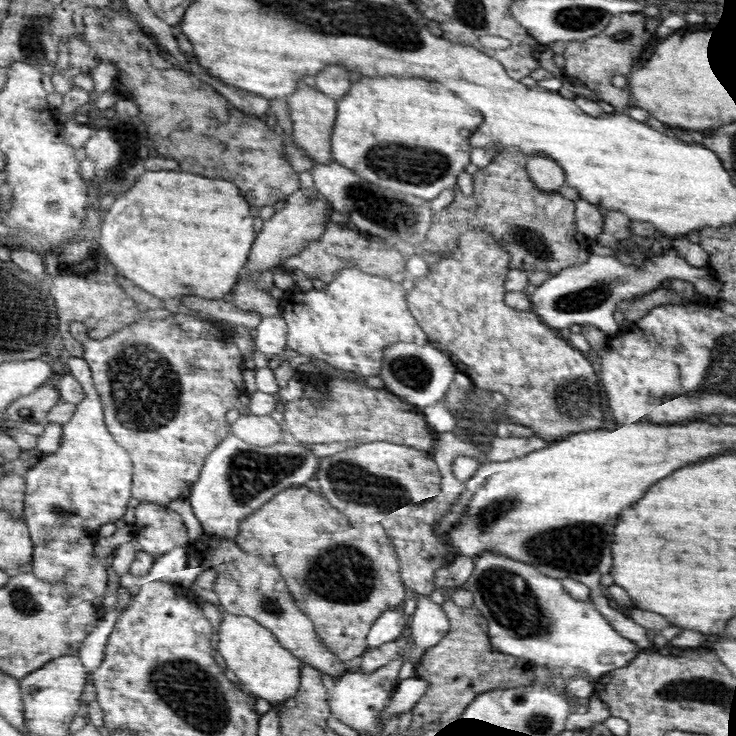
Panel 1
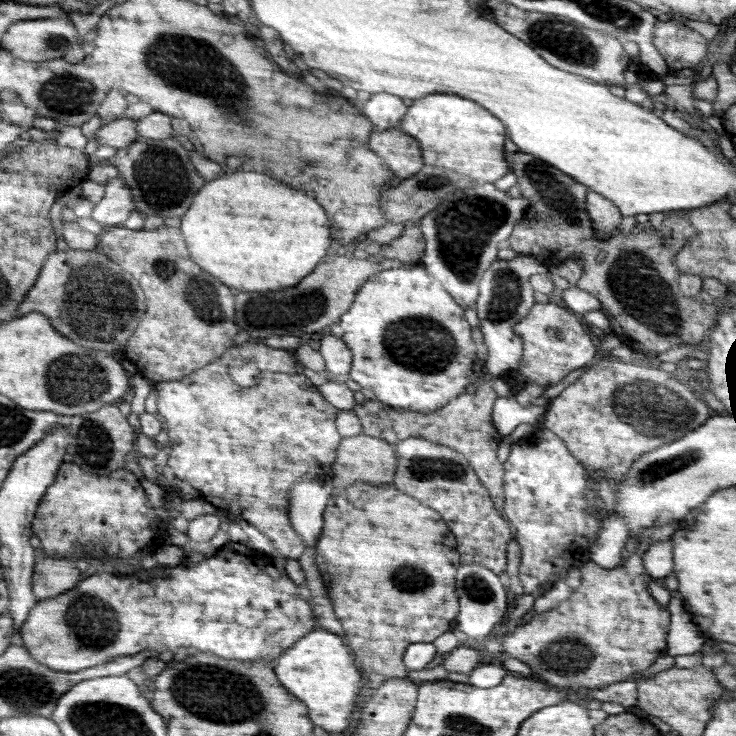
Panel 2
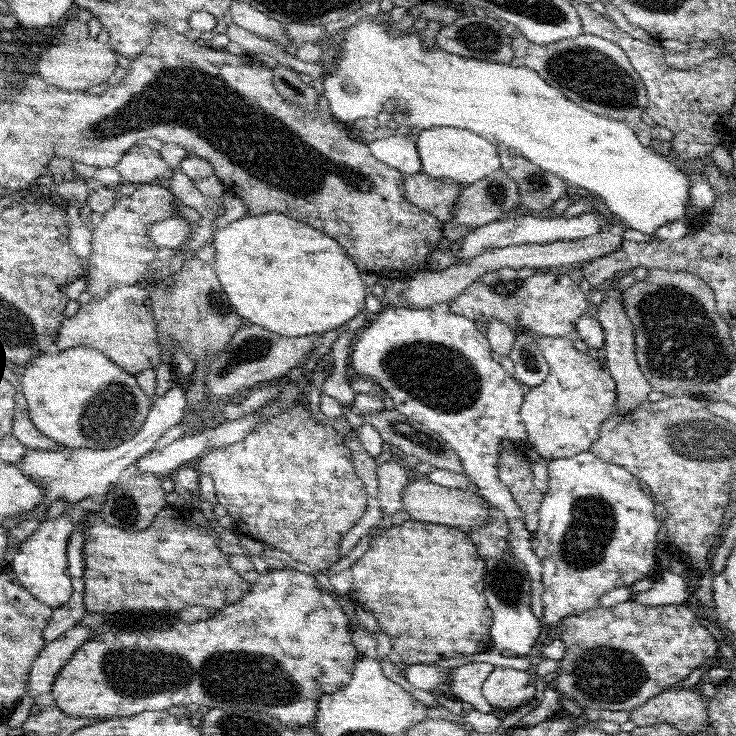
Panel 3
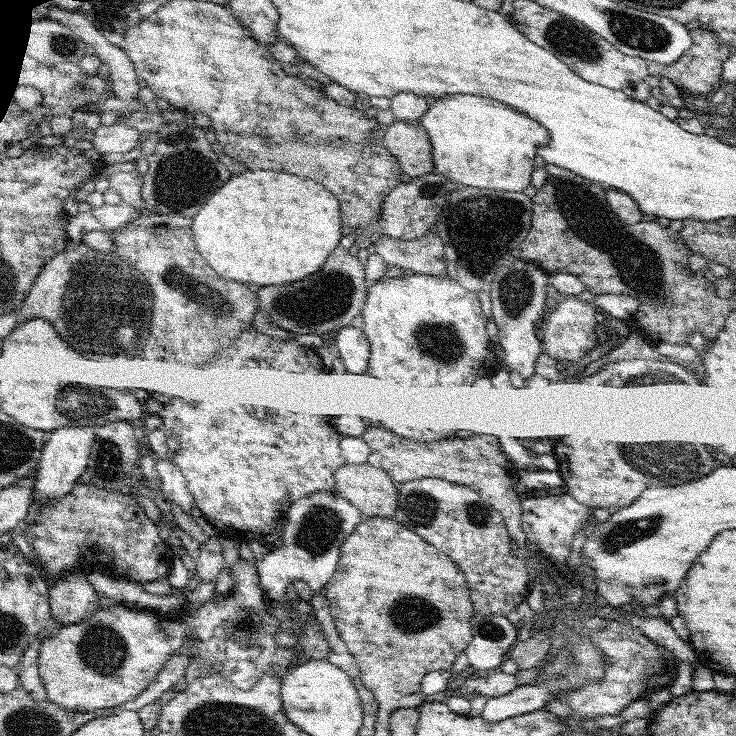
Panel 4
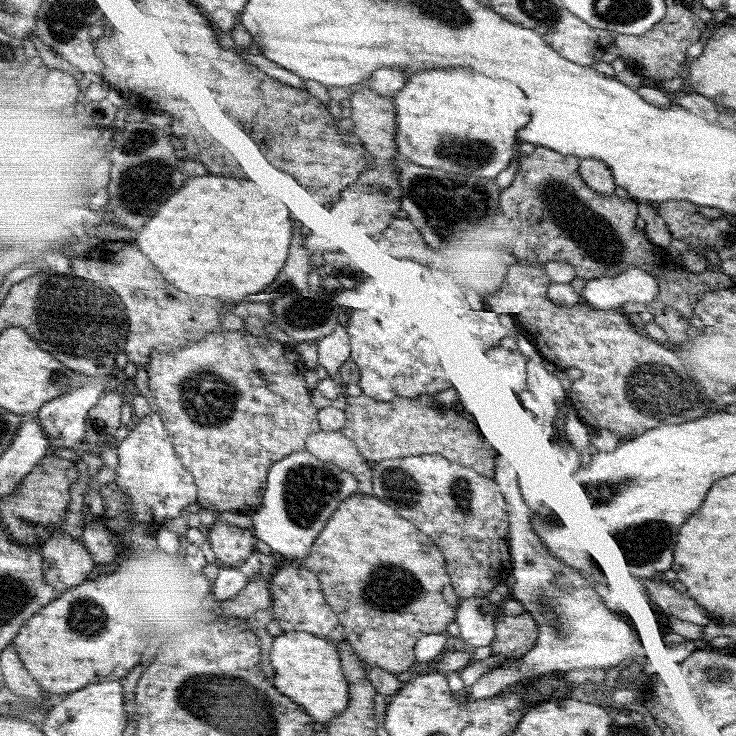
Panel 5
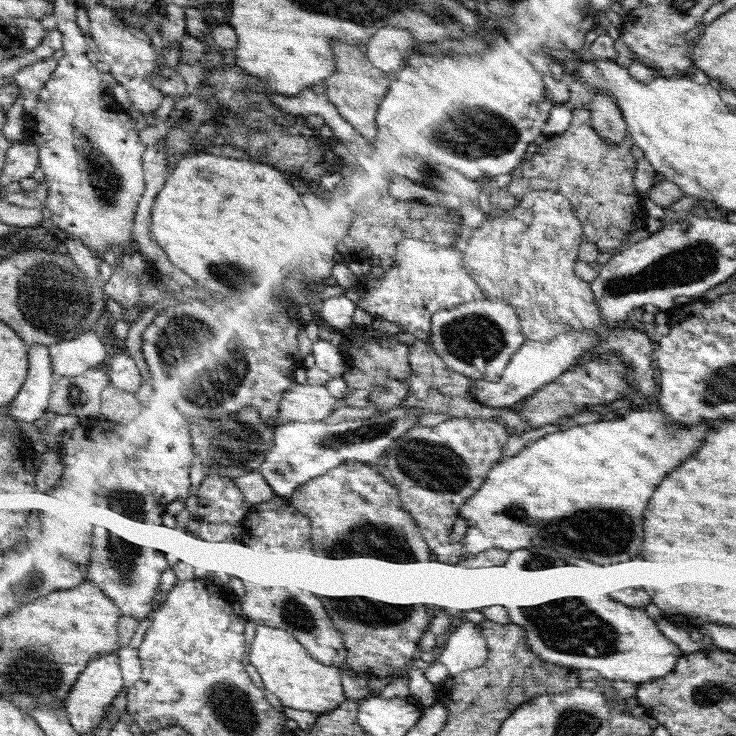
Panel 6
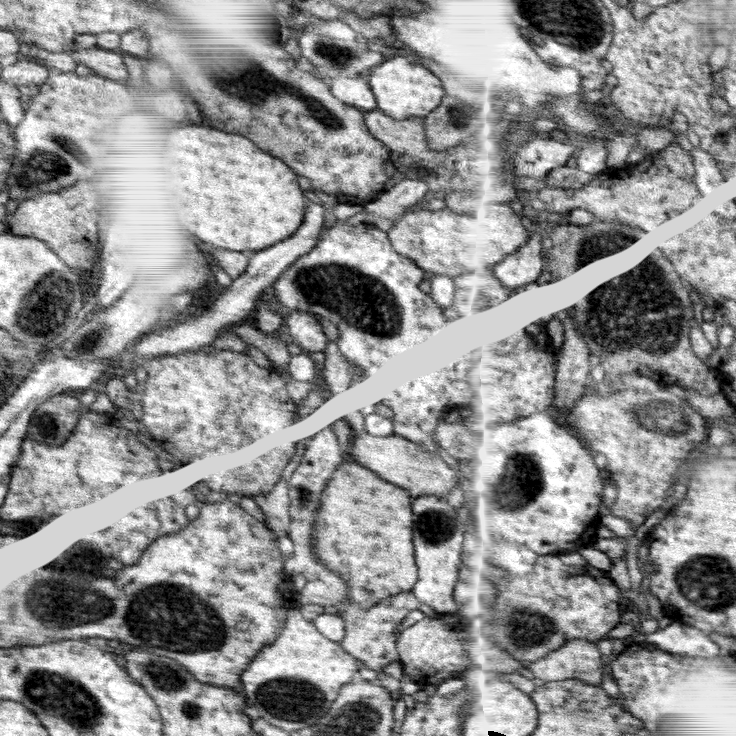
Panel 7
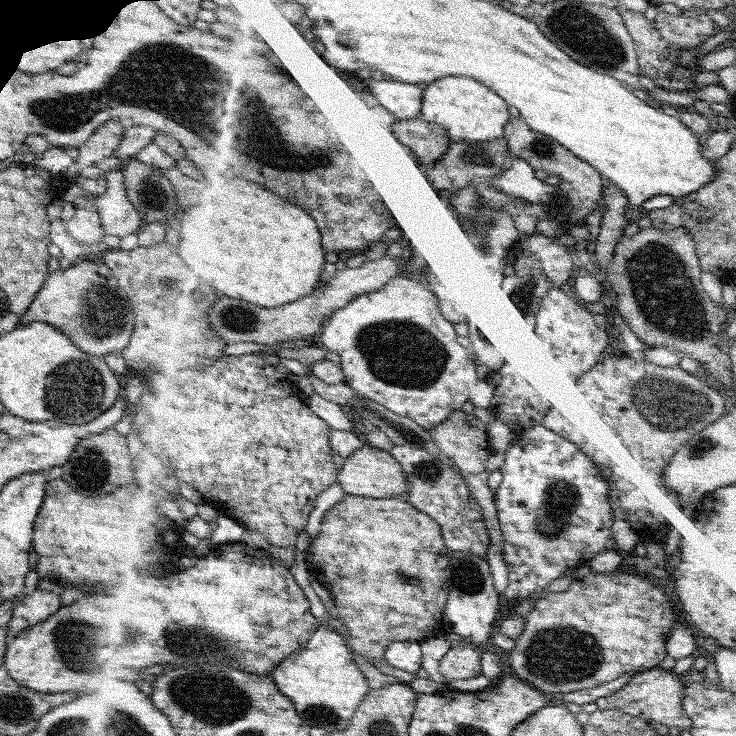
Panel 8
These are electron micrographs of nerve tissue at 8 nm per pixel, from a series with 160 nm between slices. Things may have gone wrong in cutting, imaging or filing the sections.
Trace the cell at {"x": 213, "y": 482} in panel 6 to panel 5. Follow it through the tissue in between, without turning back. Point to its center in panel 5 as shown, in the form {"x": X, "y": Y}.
{"x": 231, "y": 545}

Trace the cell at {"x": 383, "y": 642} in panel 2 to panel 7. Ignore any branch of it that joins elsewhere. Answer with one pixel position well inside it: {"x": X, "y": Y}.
{"x": 364, "y": 528}

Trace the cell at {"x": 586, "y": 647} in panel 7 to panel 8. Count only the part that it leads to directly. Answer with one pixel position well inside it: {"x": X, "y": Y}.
{"x": 656, "y": 696}

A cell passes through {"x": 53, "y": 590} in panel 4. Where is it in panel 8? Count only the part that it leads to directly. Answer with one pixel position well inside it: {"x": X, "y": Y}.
{"x": 39, "y": 606}

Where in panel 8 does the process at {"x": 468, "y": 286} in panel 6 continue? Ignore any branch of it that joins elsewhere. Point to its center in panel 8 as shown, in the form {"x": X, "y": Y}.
{"x": 396, "y": 349}

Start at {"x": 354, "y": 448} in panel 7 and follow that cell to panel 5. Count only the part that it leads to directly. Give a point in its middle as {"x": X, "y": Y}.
{"x": 337, "y": 449}

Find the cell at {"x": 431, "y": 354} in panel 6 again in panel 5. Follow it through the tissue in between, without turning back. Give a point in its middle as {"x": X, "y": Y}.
{"x": 382, "y": 430}

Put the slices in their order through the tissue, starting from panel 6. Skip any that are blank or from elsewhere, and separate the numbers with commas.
6, 1, 5, 4, 2, 8, 3, 7

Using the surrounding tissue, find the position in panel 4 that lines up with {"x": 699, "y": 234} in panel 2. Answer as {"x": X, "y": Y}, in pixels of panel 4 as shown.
{"x": 719, "y": 240}

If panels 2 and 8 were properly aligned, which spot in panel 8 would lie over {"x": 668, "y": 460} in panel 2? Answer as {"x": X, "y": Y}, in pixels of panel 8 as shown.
{"x": 673, "y": 450}

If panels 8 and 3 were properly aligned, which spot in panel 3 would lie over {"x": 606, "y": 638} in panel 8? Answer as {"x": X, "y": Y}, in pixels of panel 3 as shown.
{"x": 645, "y": 656}

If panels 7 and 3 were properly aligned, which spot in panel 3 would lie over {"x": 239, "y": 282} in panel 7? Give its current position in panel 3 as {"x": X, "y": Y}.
{"x": 307, "y": 370}

